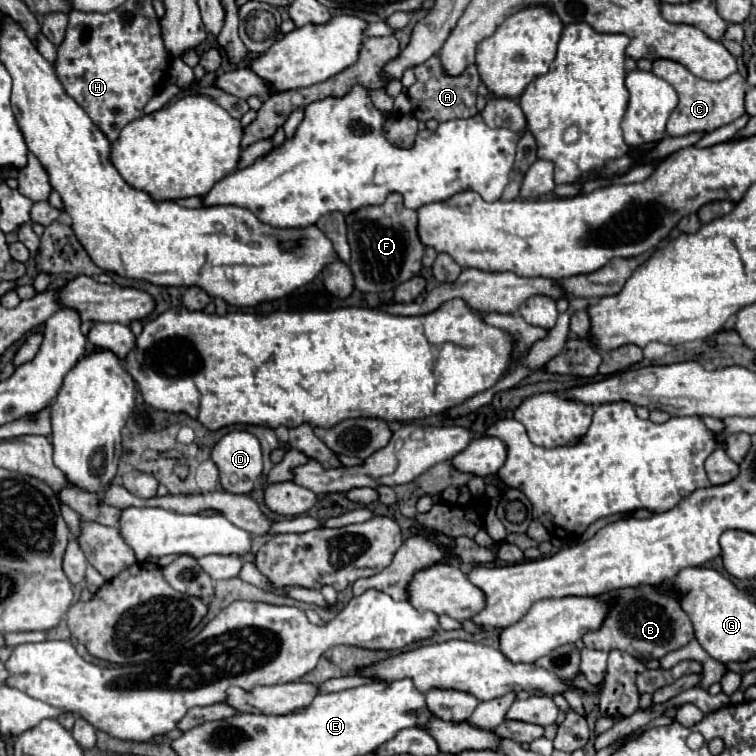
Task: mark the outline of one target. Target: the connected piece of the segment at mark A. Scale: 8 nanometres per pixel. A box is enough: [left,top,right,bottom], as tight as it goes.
[407,55,481,123]

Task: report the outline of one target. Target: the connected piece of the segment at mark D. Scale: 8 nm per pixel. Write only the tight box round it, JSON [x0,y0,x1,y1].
[211,431,263,493]

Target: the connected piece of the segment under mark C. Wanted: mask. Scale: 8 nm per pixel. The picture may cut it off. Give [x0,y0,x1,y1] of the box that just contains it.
[653,59,745,137]

